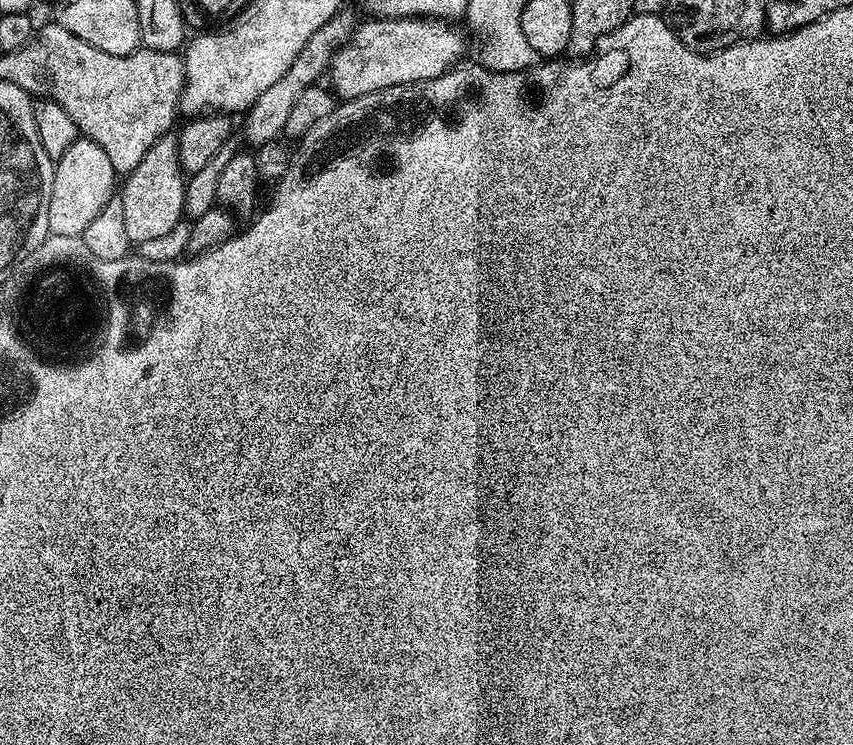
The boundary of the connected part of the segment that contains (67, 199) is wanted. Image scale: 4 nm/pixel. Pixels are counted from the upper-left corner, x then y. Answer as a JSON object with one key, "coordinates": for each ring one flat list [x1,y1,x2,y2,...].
{"coordinates":[[78,139,62,158,55,161,52,170,52,189,50,190,50,226,49,233,83,236,86,226,102,214,106,202,114,198,118,188,118,173,110,166,106,150,93,140]]}

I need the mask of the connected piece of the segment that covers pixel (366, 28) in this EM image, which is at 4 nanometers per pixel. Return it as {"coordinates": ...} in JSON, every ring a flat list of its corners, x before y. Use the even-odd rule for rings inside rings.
{"coordinates":[[368,18,368,21,357,23,352,39,336,49,332,54,332,63,328,65,327,79,332,79,330,88,341,101,353,100,378,90,386,90,399,84,413,84,430,78,438,78,443,72,457,63,464,52,464,36,456,29,455,23,447,20,417,18]]}

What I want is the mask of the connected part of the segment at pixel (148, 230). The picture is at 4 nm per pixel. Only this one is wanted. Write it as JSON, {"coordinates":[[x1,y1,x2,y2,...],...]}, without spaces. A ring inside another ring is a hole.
{"coordinates":[[175,135,160,136,138,166,127,173,118,192,118,199,122,202,122,214,125,215,124,223,129,243,139,246,142,242,154,241,164,234,170,234,174,226,182,223,185,217,185,183,186,174,180,169]]}

